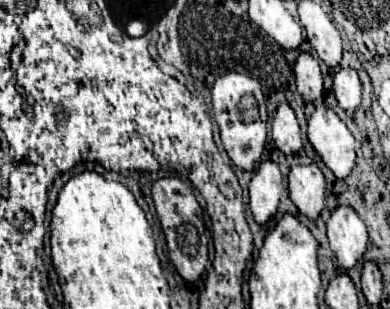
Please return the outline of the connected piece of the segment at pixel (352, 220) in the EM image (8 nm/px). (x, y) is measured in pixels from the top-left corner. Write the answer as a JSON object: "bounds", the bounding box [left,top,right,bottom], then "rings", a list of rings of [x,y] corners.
{"bounds":[326,206,368,270],"rings":[[[338,206],[332,212],[326,226],[328,226],[330,248],[340,266],[346,270],[354,268],[368,244],[368,232],[364,220],[358,216],[354,208]]]}

